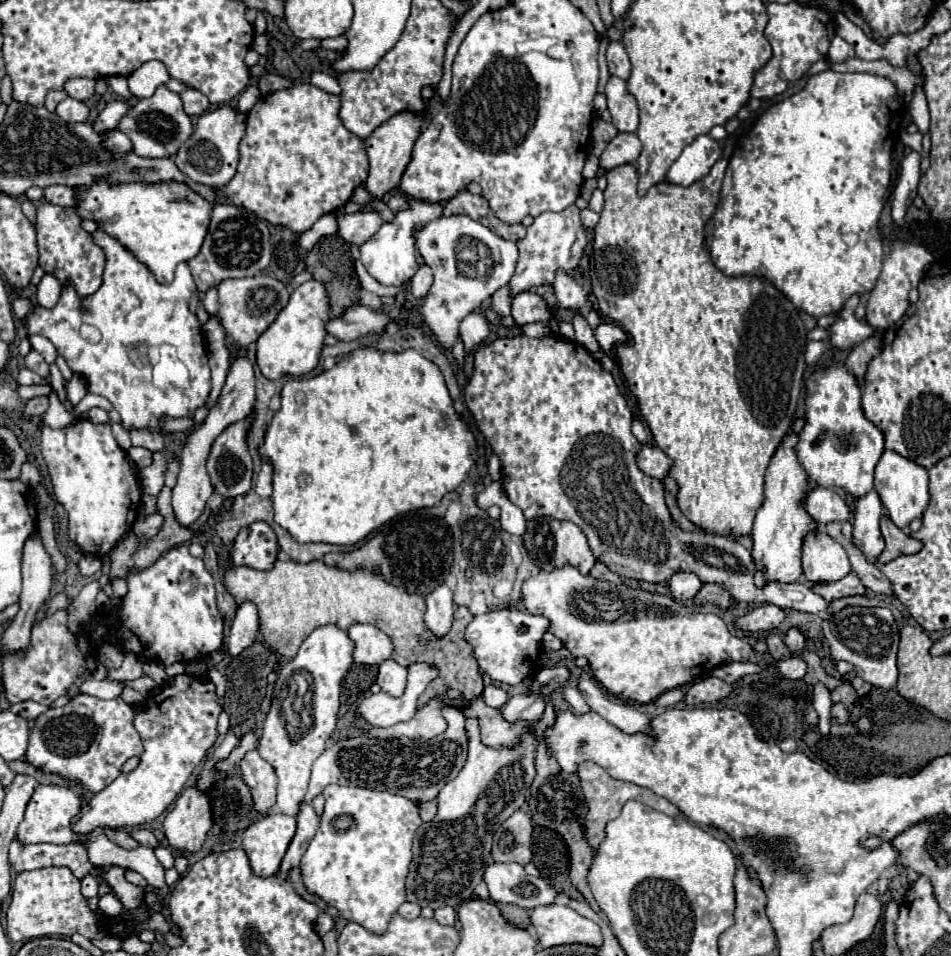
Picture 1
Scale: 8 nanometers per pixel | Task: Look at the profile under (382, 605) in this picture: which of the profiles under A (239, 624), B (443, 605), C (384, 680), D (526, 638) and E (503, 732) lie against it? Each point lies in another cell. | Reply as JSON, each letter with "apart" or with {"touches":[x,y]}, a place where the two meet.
{"A":{"touches":[256,613]},"B":{"touches":[449,629]},"C":{"touches":[398,663]},"D":{"touches":[471,648]},"E":{"touches":[472,698]}}

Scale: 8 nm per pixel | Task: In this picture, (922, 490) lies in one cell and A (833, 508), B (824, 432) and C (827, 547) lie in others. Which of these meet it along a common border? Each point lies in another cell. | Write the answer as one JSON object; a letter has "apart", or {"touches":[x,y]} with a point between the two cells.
{"A":"apart","B":{"touches":[874,469]},"C":"apart"}

